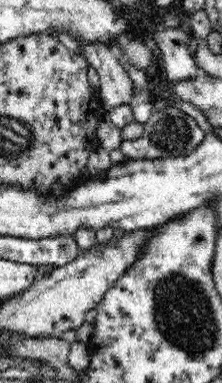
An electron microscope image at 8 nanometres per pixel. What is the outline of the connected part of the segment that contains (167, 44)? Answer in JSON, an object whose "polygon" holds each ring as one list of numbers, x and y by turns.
{"polygon":[[185,28,162,29,154,32,154,40,161,48,166,76,170,81,193,79,199,68,186,46,188,31]]}

